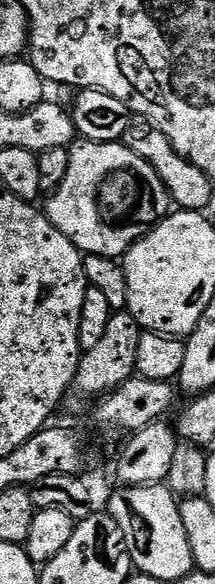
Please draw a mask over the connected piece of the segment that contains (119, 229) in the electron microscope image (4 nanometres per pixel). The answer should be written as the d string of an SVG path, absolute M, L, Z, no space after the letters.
M80 140L71 147L70 168L66 168L66 180L57 190L51 191L46 207L48 219L73 242L84 254L97 254L119 259L139 238L157 226L170 213L168 189L162 184L158 172L138 152L134 152L123 141L89 142Z

